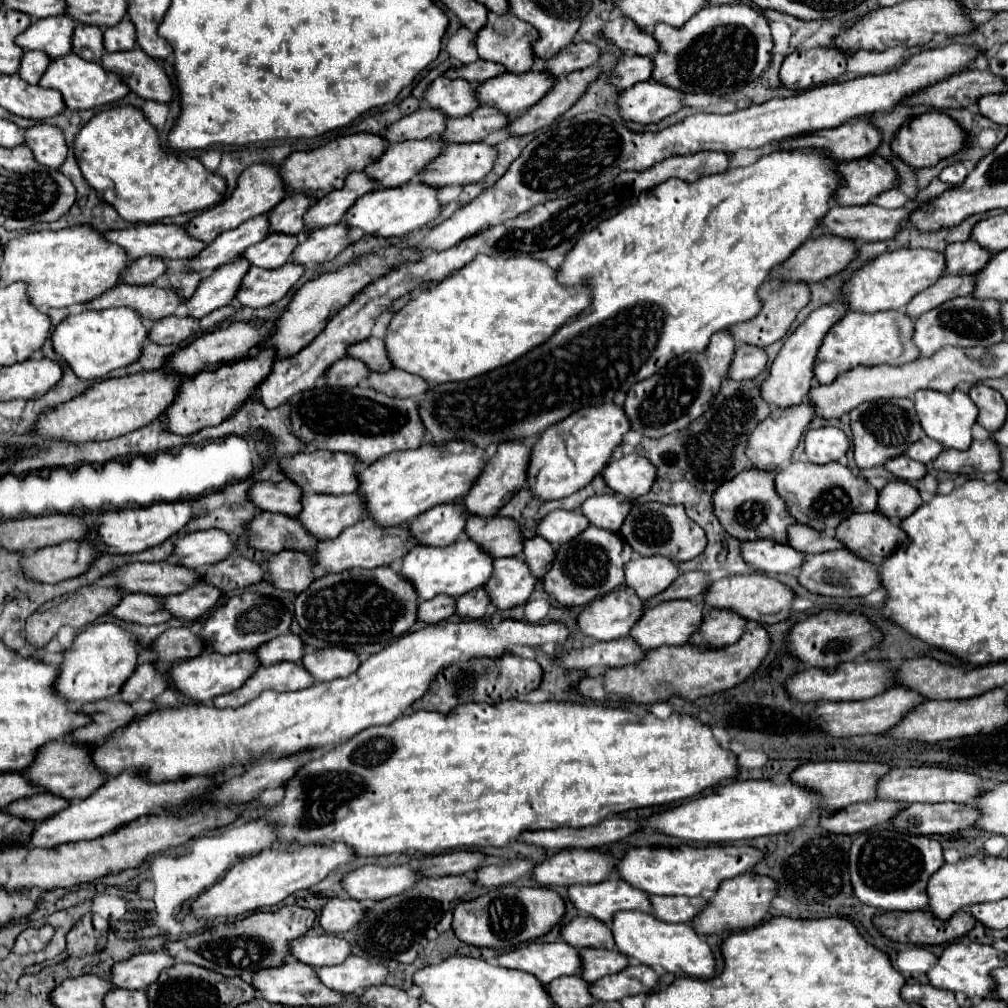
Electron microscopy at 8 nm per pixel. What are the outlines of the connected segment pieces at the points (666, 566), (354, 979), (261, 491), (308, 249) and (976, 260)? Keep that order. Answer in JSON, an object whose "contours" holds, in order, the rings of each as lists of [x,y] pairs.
{"contours":[[[[634,556],[626,564],[626,586],[646,602],[664,592],[678,578],[678,574],[678,566],[666,556]]],[[[348,956],[342,964],[320,968],[316,970],[316,974],[320,982],[330,990],[342,994],[360,994],[370,986],[382,984],[388,974],[388,968],[358,956]]],[[[284,478],[280,482],[256,482],[250,490],[250,500],[262,512],[280,512],[286,516],[296,516],[300,512],[302,490],[296,488],[292,480]]],[[[342,222],[328,228],[318,228],[316,232],[310,232],[310,236],[302,244],[296,246],[292,260],[302,266],[328,262],[346,248],[346,234],[348,228]]],[[[974,240],[966,242],[954,242],[944,250],[946,256],[946,274],[966,276],[982,270],[986,262],[992,258],[990,250],[980,248]]]]}

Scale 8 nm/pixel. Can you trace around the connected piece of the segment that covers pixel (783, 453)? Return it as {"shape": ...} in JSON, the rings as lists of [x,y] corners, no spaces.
{"shape":[[[802,402],[794,408],[774,408],[772,414],[762,420],[756,430],[750,434],[748,438],[748,446],[746,446],[746,454],[752,460],[754,468],[760,470],[778,470],[796,450],[802,434],[806,432],[808,424],[816,418],[816,408],[810,402]]]}

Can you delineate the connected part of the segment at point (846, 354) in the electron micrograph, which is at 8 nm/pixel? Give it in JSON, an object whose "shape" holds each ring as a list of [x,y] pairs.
{"shape":[[[900,310],[874,312],[874,314],[848,312],[826,334],[826,338],[820,346],[818,358],[816,358],[814,376],[820,380],[820,384],[830,384],[832,380],[836,380],[836,376],[852,370],[860,364],[898,366],[898,364],[912,362],[920,356],[916,344],[912,342],[912,334],[914,334],[914,324],[906,312],[900,312]]]}

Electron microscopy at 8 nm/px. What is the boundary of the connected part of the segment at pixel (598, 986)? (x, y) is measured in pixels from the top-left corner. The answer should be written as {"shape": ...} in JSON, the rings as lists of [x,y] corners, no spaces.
{"shape":[[[630,964],[616,974],[608,974],[590,986],[590,994],[598,1000],[622,1000],[624,996],[646,994],[654,988],[658,974],[644,964]]]}

